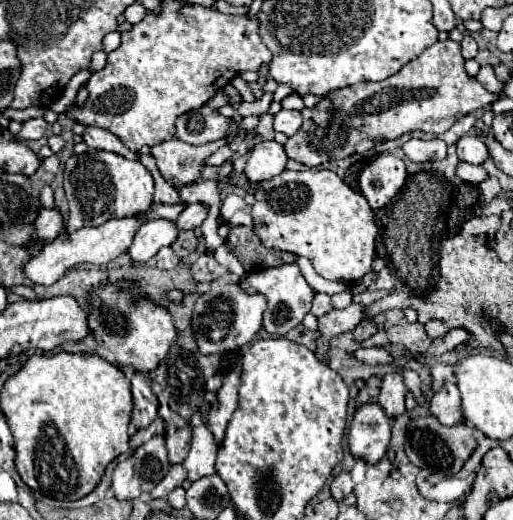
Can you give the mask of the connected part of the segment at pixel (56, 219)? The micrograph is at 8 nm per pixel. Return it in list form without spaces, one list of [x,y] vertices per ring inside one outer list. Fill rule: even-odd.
[[[43,208],[39,212],[39,218],[35,222],[35,238],[27,244],[35,244],[35,242],[47,242],[47,240],[55,240],[61,232],[63,232],[63,212],[59,208]]]

